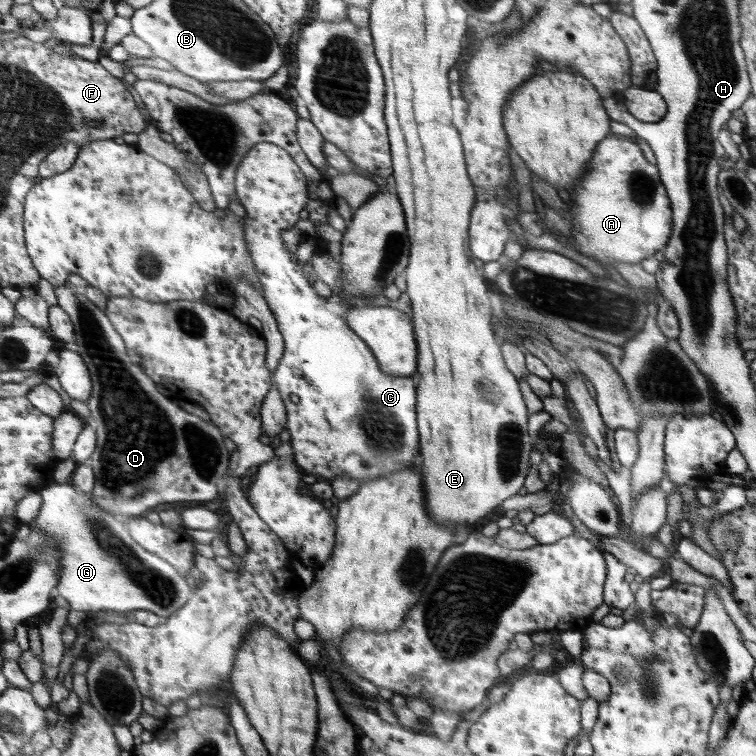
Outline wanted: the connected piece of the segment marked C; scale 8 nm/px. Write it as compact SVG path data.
M262 142L255 145L254 148L246 154L240 164L235 181L235 190L237 192L238 203L240 203L246 211L246 219L244 223L247 224L247 242L248 249L252 255L252 260L255 260L256 268L259 270L259 278L264 286L263 297L268 303L270 310L276 319L276 324L280 330L280 335L284 338L284 352L282 358L278 361L278 366L272 374L272 383L280 393L280 398L284 403L286 409L286 426L290 432L290 443L293 448L295 463L299 466L304 474L320 476L326 482L335 481L336 478L346 476L366 483L367 481L376 481L376 479L392 475L392 472L410 468L415 464L414 458L416 454L419 456L419 429L418 429L418 407L416 401L418 400L418 383L416 378L397 377L389 374L384 374L384 371L379 366L379 362L375 359L374 352L363 339L347 326L347 321L338 314L333 314L326 308L326 298L318 295L313 288L312 280L308 274L304 274L303 268L298 266L296 253L290 253L286 247L284 240L282 240L282 231L295 228L296 223L300 220L300 212L306 210L306 204L310 202L308 199L308 191L306 188L306 179L304 173L298 168L298 165L293 161L293 158L281 146L276 146L271 142Z

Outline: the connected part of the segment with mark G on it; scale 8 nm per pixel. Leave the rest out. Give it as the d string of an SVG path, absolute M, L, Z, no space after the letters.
M70 481L65 484L52 484L41 492L44 502L40 513L30 524L31 528L40 527L51 539L57 542L57 547L63 554L61 581L57 594L69 601L72 610L154 610L156 614L170 616L183 608L194 593L183 575L179 573L165 558L146 550L126 530L126 524L116 520L116 514L104 510L95 503L94 494L82 490Z

